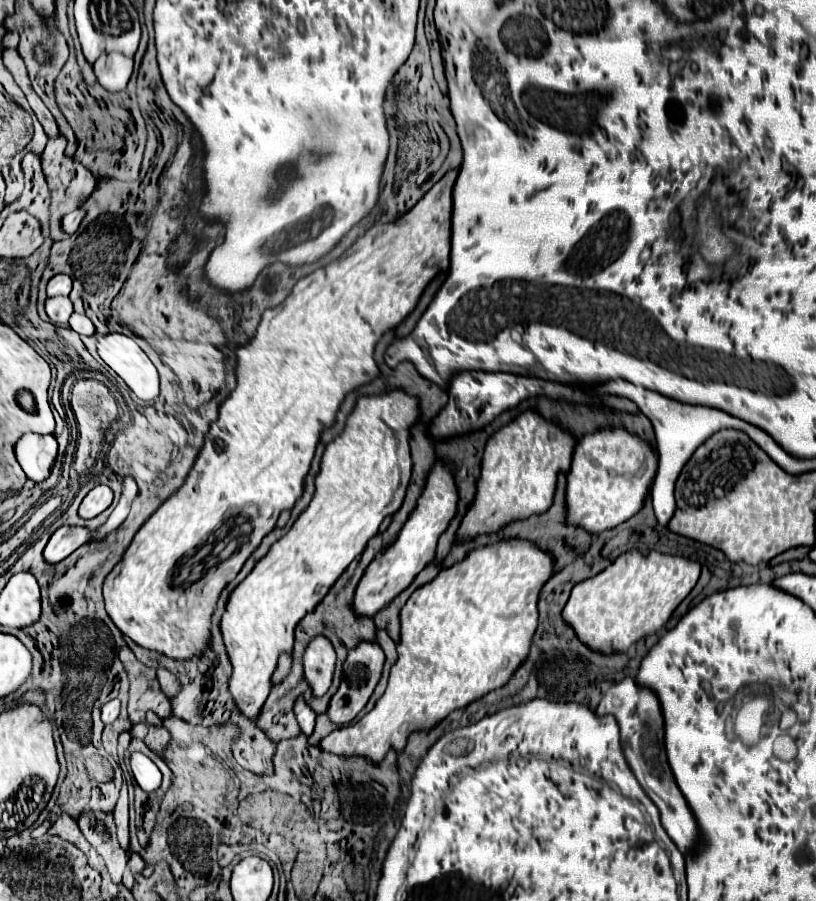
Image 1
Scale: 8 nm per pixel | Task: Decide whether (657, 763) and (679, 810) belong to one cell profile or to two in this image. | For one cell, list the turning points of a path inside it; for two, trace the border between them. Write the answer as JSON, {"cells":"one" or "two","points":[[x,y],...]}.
{"cells":"one","points":[[673,787]]}

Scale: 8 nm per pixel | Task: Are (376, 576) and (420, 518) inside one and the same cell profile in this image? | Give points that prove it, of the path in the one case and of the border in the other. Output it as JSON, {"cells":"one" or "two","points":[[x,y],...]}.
{"cells":"one","points":[[397,548]]}

